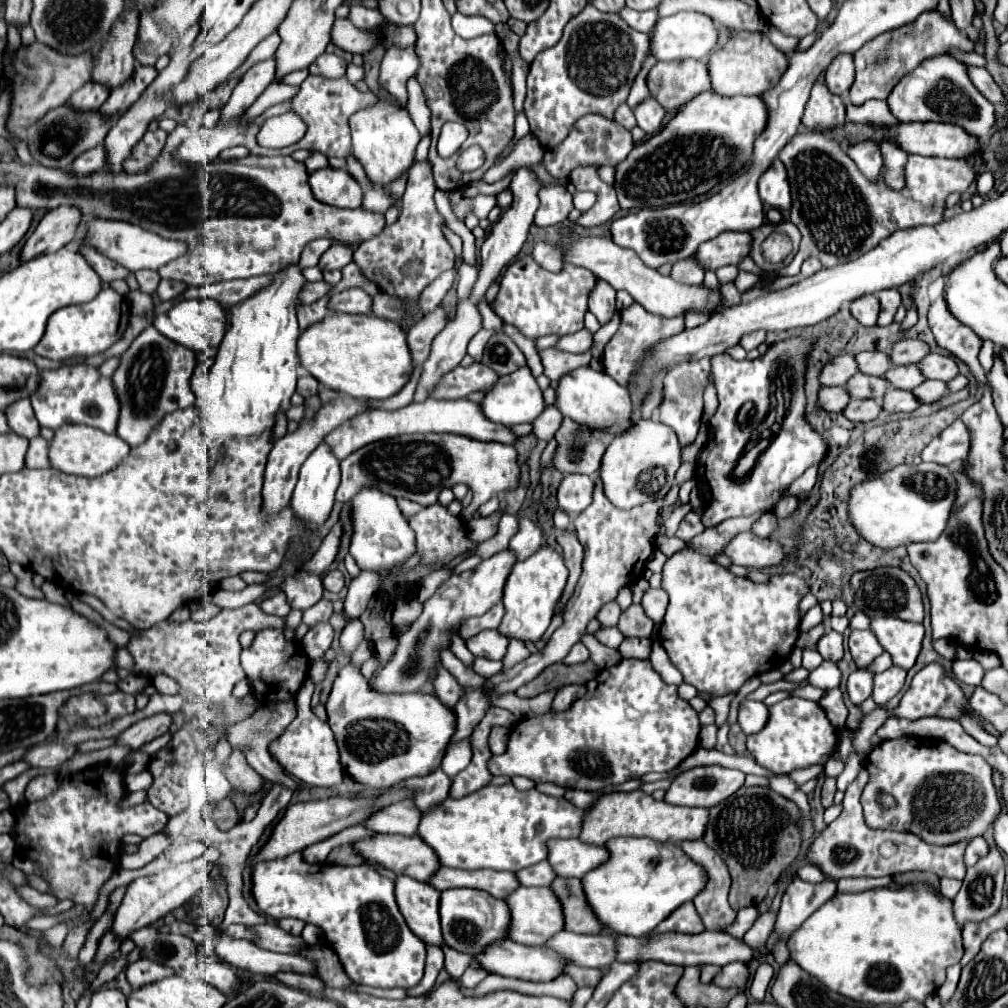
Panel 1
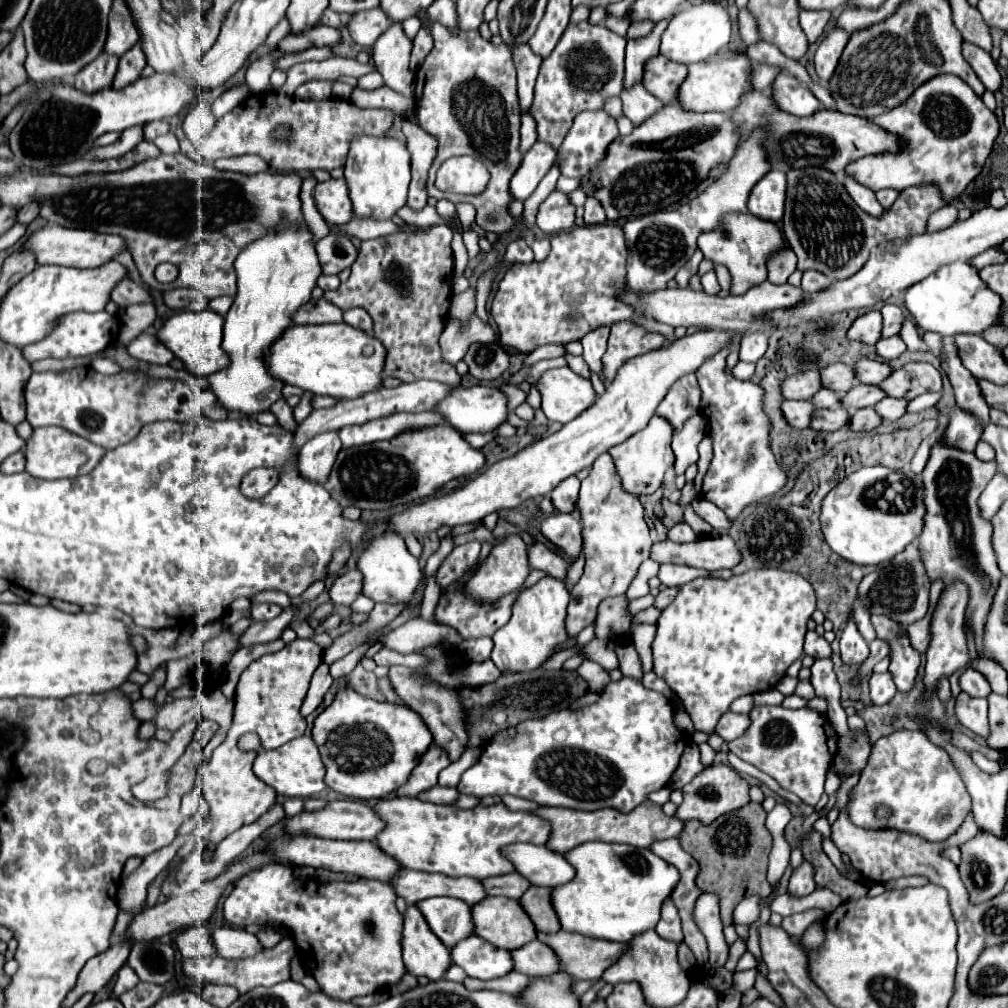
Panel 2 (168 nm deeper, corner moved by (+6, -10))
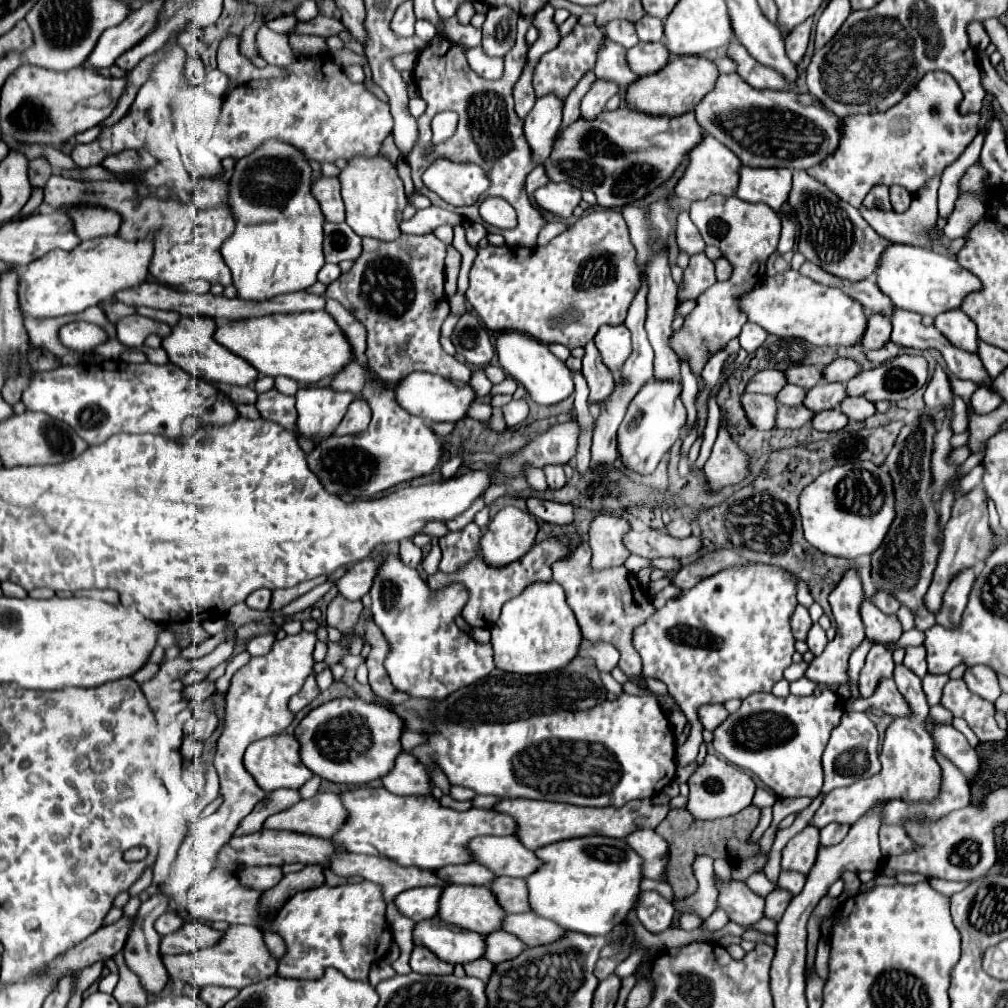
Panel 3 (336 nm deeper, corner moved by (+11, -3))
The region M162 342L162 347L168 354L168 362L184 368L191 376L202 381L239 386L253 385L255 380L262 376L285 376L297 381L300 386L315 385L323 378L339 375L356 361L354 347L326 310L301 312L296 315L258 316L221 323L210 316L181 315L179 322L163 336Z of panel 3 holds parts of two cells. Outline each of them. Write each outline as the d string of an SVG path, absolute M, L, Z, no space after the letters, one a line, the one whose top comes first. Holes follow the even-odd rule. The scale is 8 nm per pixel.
M326 310L221 322L214 337L224 348L251 364L260 377L285 376L300 386L337 376L356 361L354 347Z
M181 315L179 322L169 329L166 336L163 336L162 347L168 354L168 362L184 368L191 376L202 381L239 386L253 385L255 380L260 377L259 372L255 371L255 368L243 358L233 354L231 350L215 341L214 335L219 324L210 316Z

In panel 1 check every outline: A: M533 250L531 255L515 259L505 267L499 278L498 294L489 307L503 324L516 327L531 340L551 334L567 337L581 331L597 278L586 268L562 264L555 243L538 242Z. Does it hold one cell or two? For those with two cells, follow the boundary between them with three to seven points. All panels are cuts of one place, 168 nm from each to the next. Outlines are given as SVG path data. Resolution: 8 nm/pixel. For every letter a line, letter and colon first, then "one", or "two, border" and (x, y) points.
A: two, border (531, 255), (538, 264), (550, 271), (558, 272), (562, 269), (563, 264)

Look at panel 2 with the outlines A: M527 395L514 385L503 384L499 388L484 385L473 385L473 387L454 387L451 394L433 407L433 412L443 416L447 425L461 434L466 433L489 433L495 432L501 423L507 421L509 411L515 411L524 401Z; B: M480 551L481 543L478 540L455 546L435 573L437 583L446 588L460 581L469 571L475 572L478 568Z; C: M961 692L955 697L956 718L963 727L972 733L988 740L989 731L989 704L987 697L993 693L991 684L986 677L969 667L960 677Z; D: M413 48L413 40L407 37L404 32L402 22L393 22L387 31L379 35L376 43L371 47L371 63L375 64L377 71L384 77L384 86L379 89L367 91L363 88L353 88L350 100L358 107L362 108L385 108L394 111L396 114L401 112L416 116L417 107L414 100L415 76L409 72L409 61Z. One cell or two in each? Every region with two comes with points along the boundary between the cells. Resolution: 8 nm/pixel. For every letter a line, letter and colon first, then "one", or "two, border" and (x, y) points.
A: two, border (499, 388), (506, 397), (506, 406), (509, 410)
B: one
C: two, border (961, 691), (963, 690), (974, 697), (986, 698)
D: two, border (385, 85), (406, 97), (412, 98)

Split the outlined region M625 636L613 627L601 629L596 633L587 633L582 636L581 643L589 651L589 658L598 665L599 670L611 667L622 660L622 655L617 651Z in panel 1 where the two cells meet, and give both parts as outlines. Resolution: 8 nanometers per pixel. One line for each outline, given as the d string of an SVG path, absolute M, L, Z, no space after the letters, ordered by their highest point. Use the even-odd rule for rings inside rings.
M609 627L608 629L601 629L593 633L595 637L597 637L600 643L606 645L606 647L611 647L612 649L618 649L618 646L622 644L625 636L622 632L614 630L613 627Z
M591 633L583 635L581 643L586 646L586 649L589 651L589 658L598 665L599 670L616 665L622 660L622 655L617 649L606 647Z

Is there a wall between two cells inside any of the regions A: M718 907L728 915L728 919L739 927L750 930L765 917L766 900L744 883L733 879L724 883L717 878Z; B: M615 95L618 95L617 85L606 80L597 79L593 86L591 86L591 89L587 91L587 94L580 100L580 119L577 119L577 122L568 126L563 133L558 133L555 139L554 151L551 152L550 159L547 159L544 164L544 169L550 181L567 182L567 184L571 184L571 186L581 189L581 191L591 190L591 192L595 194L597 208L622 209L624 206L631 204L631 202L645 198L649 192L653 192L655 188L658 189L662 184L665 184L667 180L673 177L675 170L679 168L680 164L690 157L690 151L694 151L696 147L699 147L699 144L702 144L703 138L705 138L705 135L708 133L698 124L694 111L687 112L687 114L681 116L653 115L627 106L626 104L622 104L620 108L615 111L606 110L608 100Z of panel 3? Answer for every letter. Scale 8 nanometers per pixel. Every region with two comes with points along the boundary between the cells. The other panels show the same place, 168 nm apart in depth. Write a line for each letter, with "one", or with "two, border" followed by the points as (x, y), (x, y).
A: one
B: two, border (606, 110), (590, 122), (580, 119)

